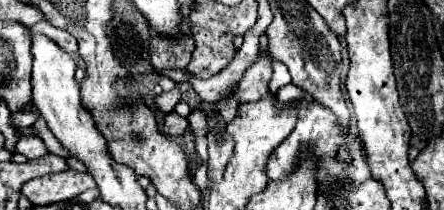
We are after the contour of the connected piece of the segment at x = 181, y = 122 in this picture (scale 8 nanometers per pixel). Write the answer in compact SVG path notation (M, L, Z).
M171 111L171 113L165 115L165 123L163 123L163 133L165 135L179 137L179 135L183 135L187 131L187 127L189 127L189 121L185 117L177 115L175 111Z

